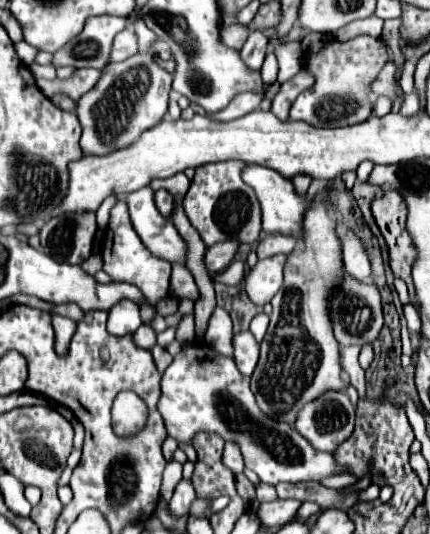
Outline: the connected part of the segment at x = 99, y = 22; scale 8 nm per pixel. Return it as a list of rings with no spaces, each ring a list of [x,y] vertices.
[[[94,16],[86,20],[84,30],[74,36],[64,48],[54,52],[52,66],[74,68],[104,68],[110,58],[112,40],[126,28],[126,20],[120,16]]]

